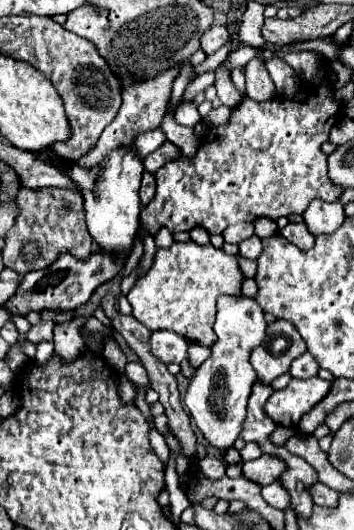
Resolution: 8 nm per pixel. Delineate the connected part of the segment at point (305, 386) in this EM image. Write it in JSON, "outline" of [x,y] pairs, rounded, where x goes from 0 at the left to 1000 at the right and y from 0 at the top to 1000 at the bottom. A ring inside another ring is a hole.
{"outline":[[[898,709],[870,717],[836,717],[825,713],[819,725],[797,736],[780,736],[757,758],[751,777],[757,785],[808,808],[836,808],[847,789],[876,777],[932,736],[927,717],[910,717]]]}

